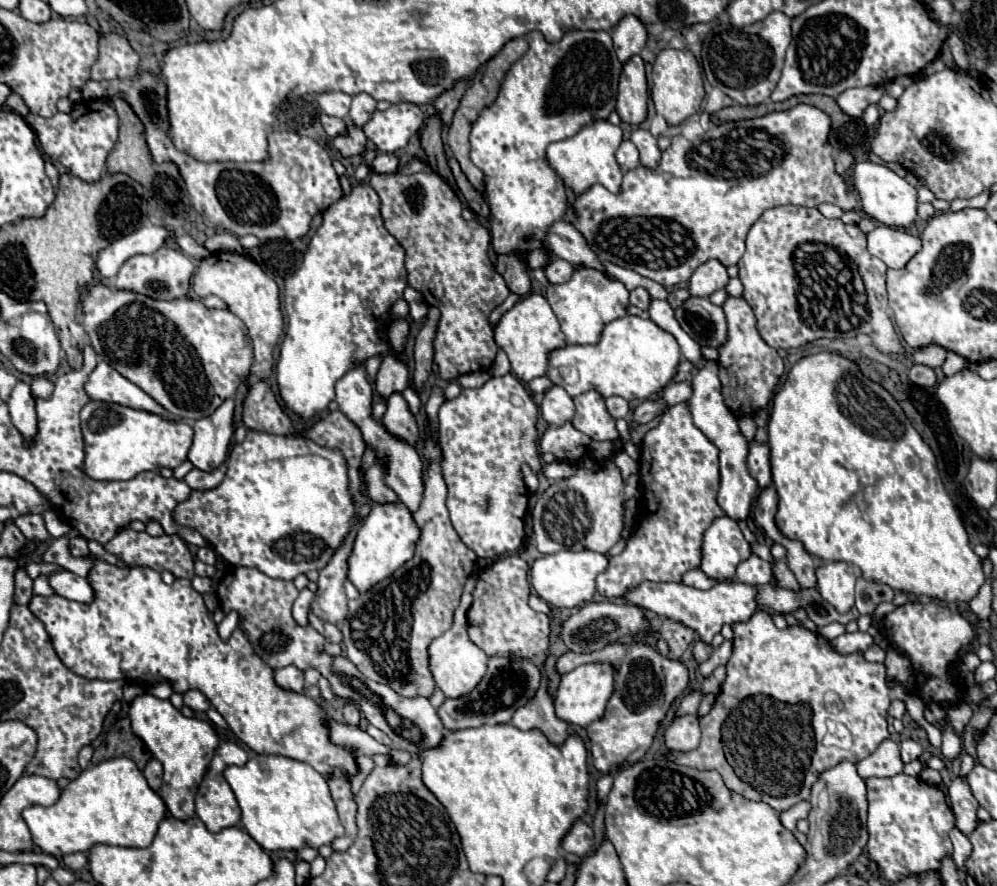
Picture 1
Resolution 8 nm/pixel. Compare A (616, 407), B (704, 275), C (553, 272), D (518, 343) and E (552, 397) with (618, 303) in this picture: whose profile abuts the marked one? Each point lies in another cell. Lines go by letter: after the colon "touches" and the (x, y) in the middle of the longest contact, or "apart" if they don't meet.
A: apart
B: apart
C: touches (565, 281)
D: touches (556, 319)
E: apart

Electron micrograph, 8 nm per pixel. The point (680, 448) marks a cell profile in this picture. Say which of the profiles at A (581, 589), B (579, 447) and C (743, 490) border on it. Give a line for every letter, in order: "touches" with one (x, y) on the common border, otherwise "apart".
A: touches (598, 574)
B: apart
C: touches (718, 455)

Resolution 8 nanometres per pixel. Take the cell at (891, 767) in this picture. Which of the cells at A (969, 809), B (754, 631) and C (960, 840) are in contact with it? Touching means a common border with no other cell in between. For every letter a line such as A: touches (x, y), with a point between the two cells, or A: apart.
A: apart
B: touches (874, 750)
C: apart

